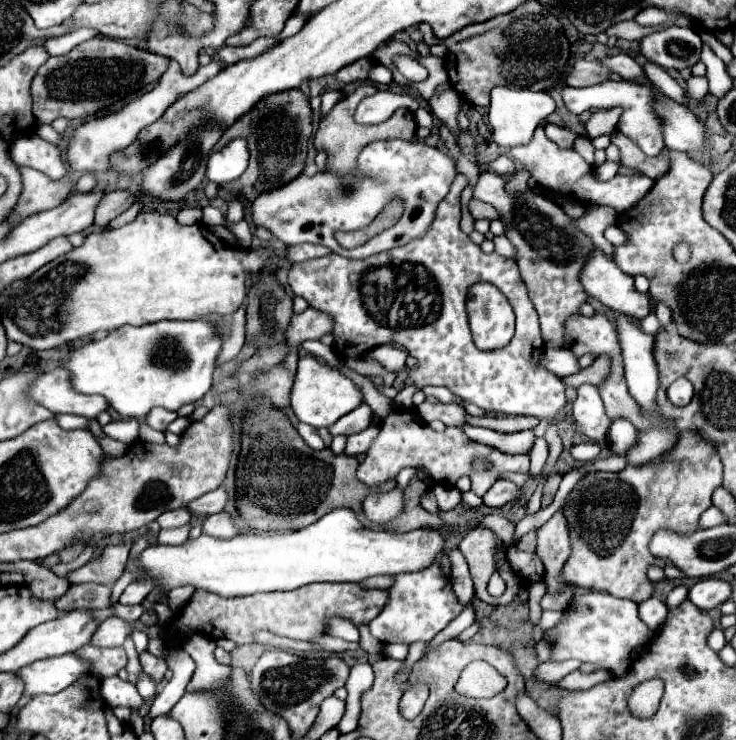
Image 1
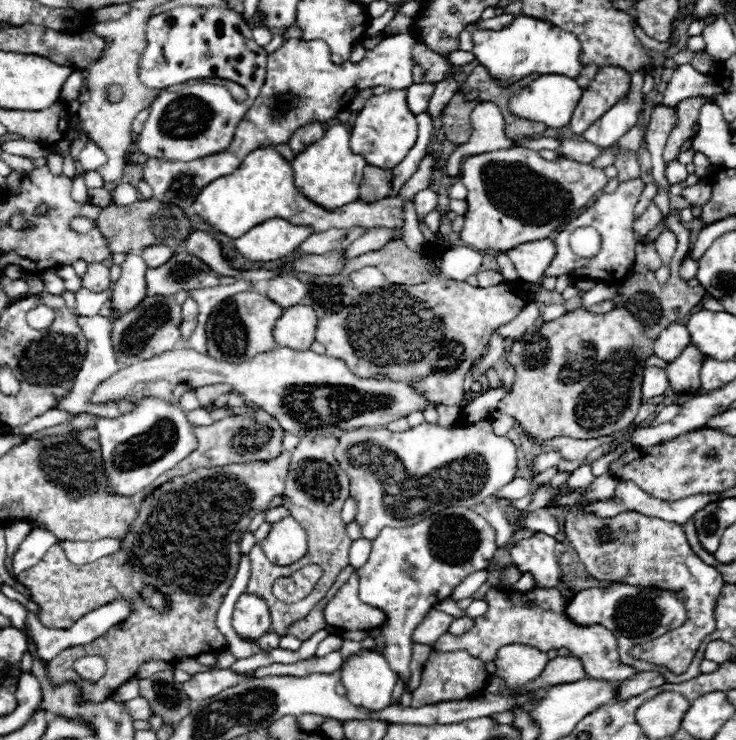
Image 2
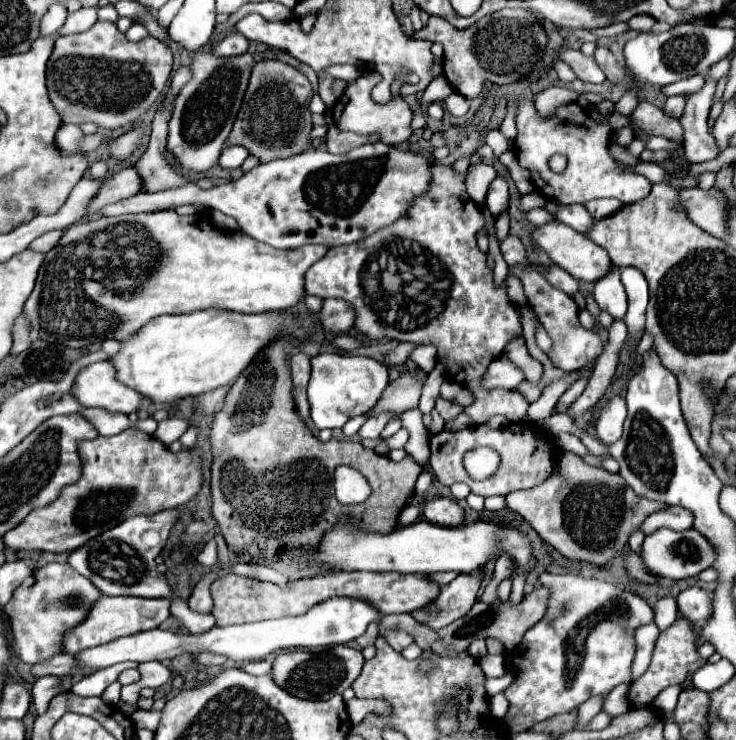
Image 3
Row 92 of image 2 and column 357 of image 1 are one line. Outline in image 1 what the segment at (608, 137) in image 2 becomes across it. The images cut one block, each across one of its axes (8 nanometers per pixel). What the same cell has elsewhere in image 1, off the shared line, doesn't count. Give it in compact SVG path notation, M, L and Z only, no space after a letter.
M330 618L326 620L326 634L342 638L346 642L358 642L358 628L344 618Z

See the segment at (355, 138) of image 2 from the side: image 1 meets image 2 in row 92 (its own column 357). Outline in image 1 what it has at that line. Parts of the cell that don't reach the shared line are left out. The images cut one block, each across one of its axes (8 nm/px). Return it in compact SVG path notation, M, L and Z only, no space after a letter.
M314 356L300 358L298 374L292 388L292 410L300 422L306 422L314 428L322 428L322 426L328 428L338 418L358 408L360 404L362 404L362 390L354 380L350 380L336 368L330 368L328 364L320 364Z

